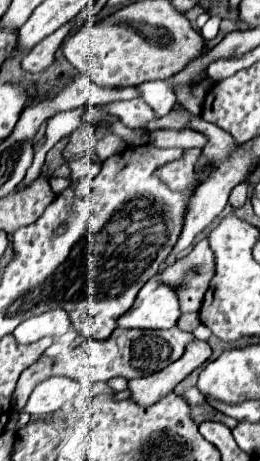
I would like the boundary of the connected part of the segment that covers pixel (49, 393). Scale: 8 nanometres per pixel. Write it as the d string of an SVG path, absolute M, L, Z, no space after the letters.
M51 376L33 390L29 402L25 404L25 412L29 412L35 418L47 416L59 410L65 402L73 400L79 394L79 390L81 384L77 380L71 380L67 376Z

